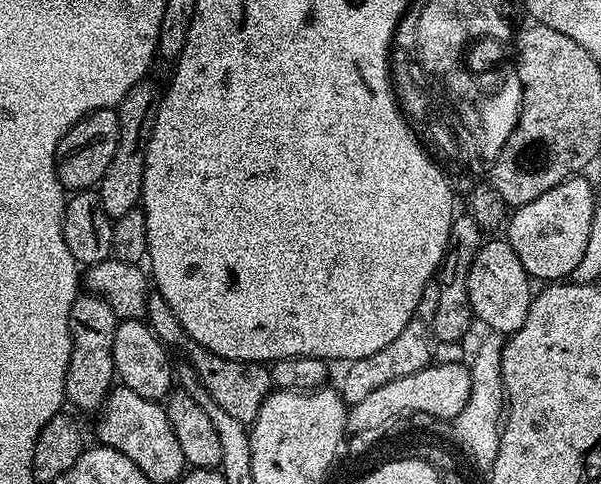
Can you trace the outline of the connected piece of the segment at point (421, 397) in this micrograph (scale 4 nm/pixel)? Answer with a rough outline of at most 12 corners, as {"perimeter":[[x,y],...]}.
{"perimeter":[[437,364],[352,405],[350,433],[402,410],[448,415],[471,394],[468,367]]}

